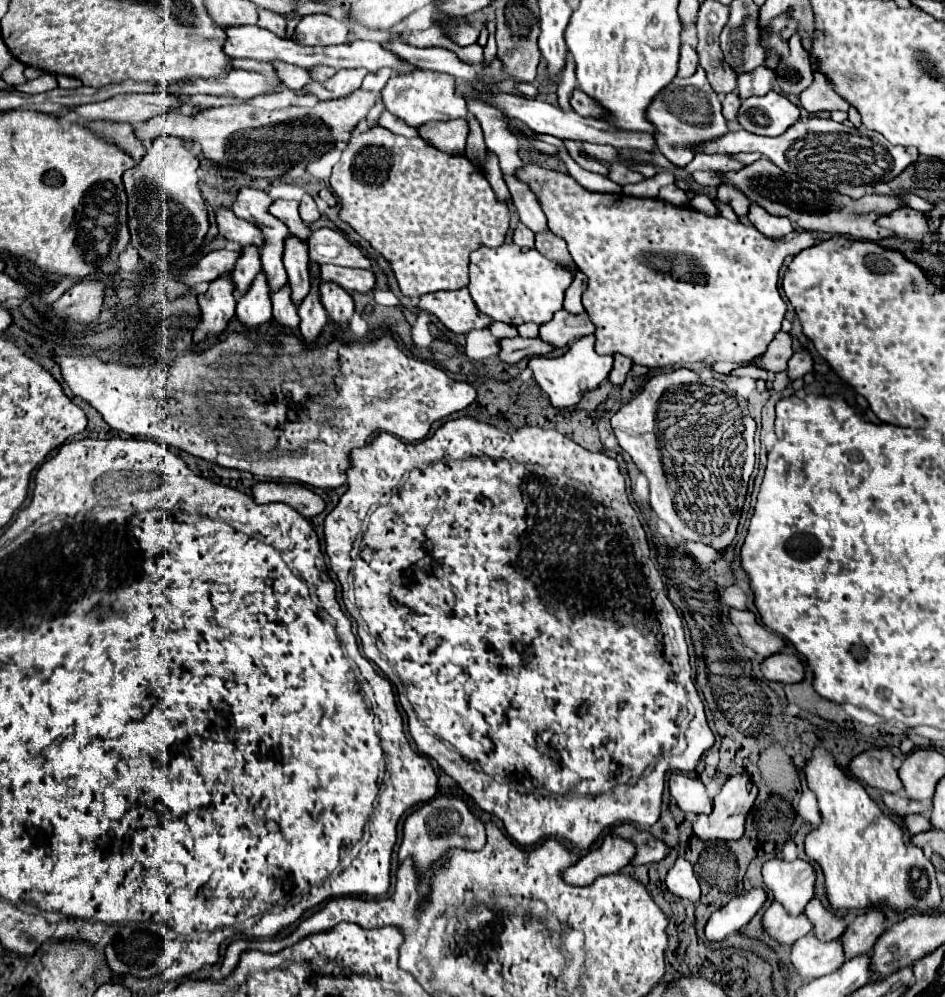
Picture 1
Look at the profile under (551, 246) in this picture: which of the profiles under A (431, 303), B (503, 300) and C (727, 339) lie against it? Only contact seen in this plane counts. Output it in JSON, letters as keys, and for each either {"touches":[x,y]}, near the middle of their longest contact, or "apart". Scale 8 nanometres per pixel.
{"A":"apart","B":{"touches":[552,258]},"C":{"touches":[566,245]}}

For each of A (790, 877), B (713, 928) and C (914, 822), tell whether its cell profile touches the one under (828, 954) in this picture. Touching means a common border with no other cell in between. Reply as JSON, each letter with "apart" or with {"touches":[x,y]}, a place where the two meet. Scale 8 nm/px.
{"A":"apart","B":"apart","C":"apart"}

